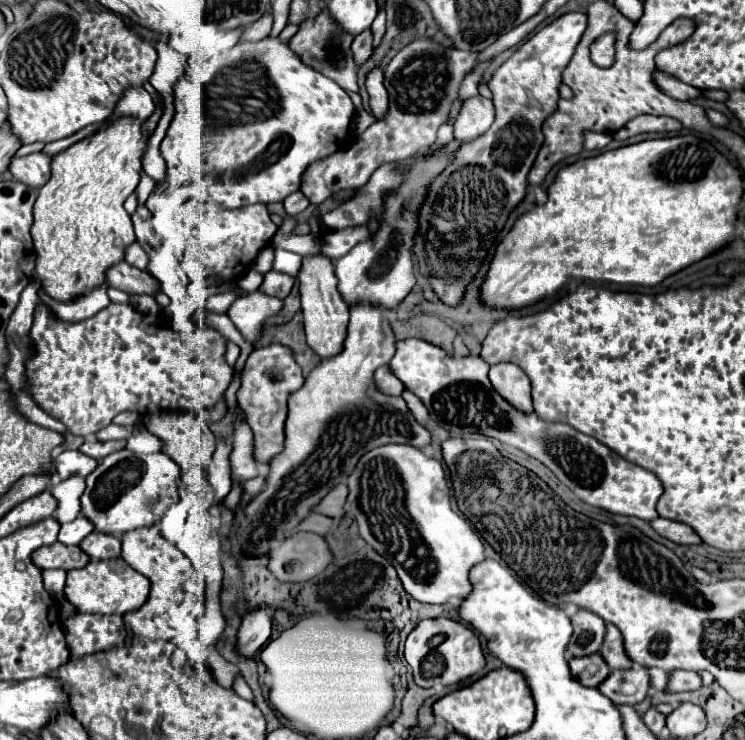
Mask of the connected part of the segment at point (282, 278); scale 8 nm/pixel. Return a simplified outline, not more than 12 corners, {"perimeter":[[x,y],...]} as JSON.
{"perimeter":[[267,272],[259,290],[285,300],[293,278],[281,272]]}

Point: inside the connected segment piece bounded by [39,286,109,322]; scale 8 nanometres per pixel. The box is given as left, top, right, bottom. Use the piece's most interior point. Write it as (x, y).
(86, 307)

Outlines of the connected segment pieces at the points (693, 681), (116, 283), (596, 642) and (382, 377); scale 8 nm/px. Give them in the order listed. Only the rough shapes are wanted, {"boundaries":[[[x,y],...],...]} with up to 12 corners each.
{"boundaries":[[[675,670],[669,674],[665,692],[677,694],[699,690],[697,672]],[[119,262],[107,270],[109,286],[127,294],[157,296],[151,274]],[[589,610],[571,616],[569,654],[595,654],[605,622]],[[389,366],[375,372],[375,382],[385,394],[401,394],[403,382]]]}

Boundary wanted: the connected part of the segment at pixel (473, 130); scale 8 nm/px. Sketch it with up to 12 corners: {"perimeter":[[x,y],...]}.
{"perimeter":[[491,100],[463,102],[453,124],[455,140],[471,142],[493,124]]}

